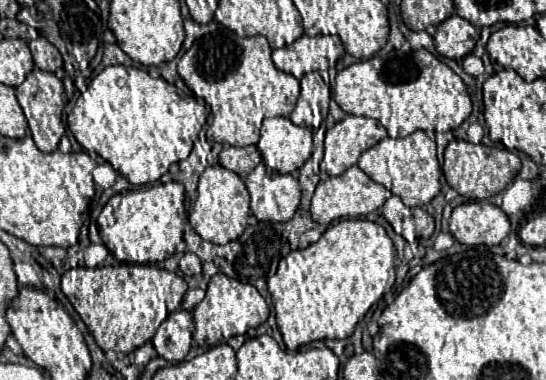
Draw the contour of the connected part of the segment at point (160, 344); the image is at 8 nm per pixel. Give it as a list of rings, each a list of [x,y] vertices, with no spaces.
[[[188,310],[170,312],[170,316],[160,324],[152,344],[158,356],[166,358],[168,362],[180,362],[190,350],[192,344],[194,322]]]

